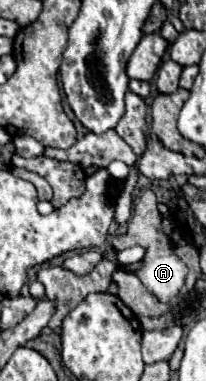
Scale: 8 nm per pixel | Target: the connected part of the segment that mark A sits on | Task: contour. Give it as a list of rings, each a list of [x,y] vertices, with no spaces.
[[[146,190],[146,192],[140,196],[140,200],[136,202],[136,208],[134,208],[134,216],[132,216],[132,220],[128,222],[126,232],[114,236],[112,246],[114,246],[114,250],[124,250],[124,248],[132,248],[132,246],[142,246],[142,248],[146,250],[142,266],[137,271],[128,272],[140,278],[140,282],[146,286],[146,290],[148,290],[150,294],[154,294],[160,302],[168,304],[172,298],[176,298],[176,294],[178,294],[180,288],[184,286],[188,268],[186,268],[186,264],[174,254],[174,244],[172,244],[172,240],[170,240],[170,238],[166,240],[166,234],[164,234],[164,230],[162,230],[162,214],[160,214],[158,208],[156,208],[156,196],[154,196],[152,190]]]

